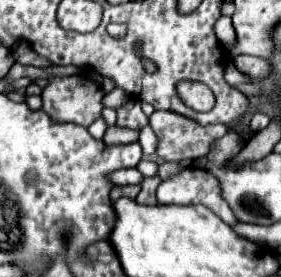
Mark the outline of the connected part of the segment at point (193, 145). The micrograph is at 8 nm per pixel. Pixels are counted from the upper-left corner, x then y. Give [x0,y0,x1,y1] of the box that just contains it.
[149,110,229,162]

